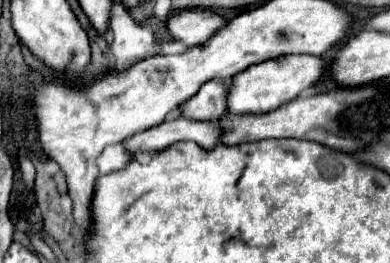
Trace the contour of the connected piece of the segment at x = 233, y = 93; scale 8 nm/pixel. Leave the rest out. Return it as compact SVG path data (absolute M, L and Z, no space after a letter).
M309 54L284 55L280 59L270 59L252 65L232 79L232 85L228 89L228 113L230 115L264 113L282 107L284 103L296 99L304 89L318 83L324 71L326 71L326 61L322 57Z

